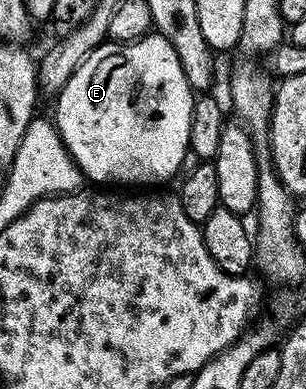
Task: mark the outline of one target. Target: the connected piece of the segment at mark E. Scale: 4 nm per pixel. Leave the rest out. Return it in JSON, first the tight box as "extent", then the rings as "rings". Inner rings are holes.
{"extent":[53,31,193,187],"rings":[[[152,31],[136,41],[120,43],[108,40],[97,46],[81,63],[81,67],[77,67],[77,71],[73,71],[69,83],[65,83],[65,87],[57,95],[56,101],[59,102],[55,105],[53,124],[56,131],[59,132],[59,138],[63,140],[63,147],[70,151],[76,167],[88,182],[99,187],[123,187],[119,185],[151,185],[147,187],[155,187],[158,186],[155,185],[158,181],[167,181],[179,168],[182,170],[184,168],[183,160],[189,157],[189,123],[191,122],[192,100],[193,90],[191,84],[185,79],[185,71],[181,71],[181,59],[177,59],[177,51],[173,51],[173,43],[169,43],[167,37]]]}

